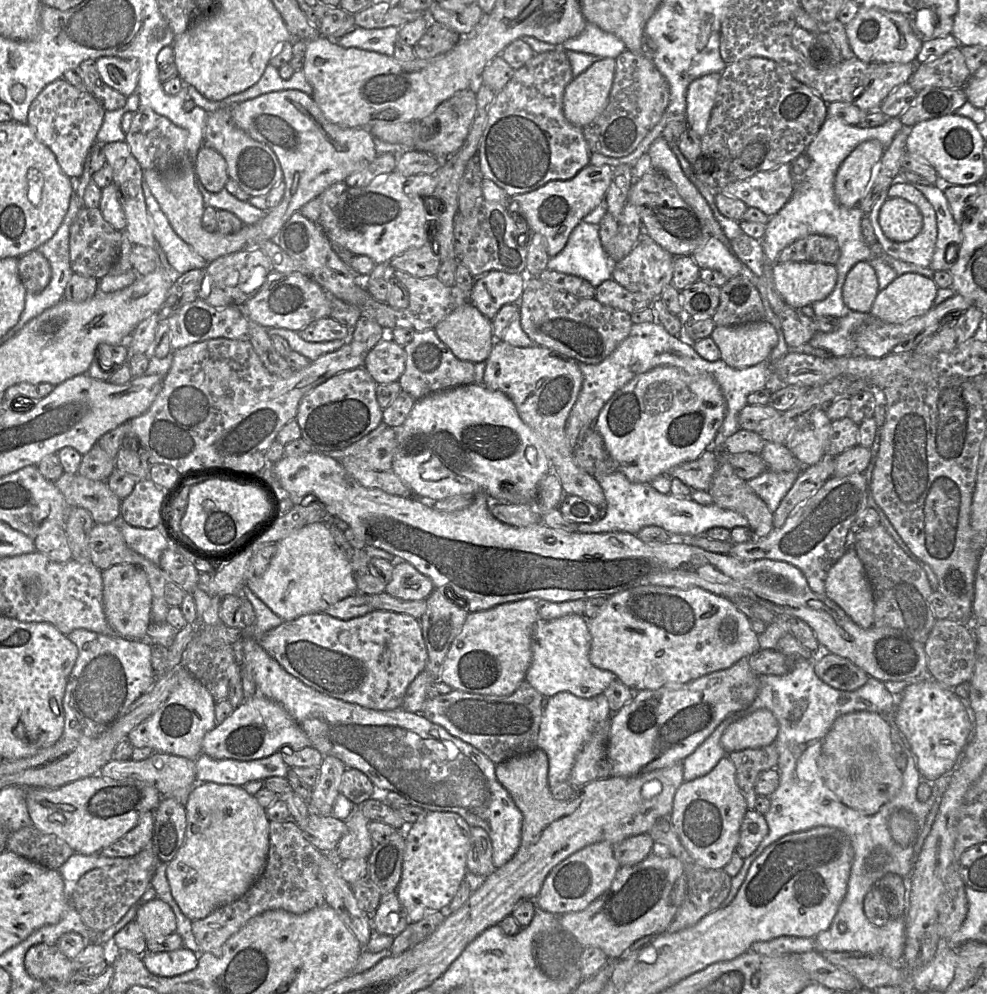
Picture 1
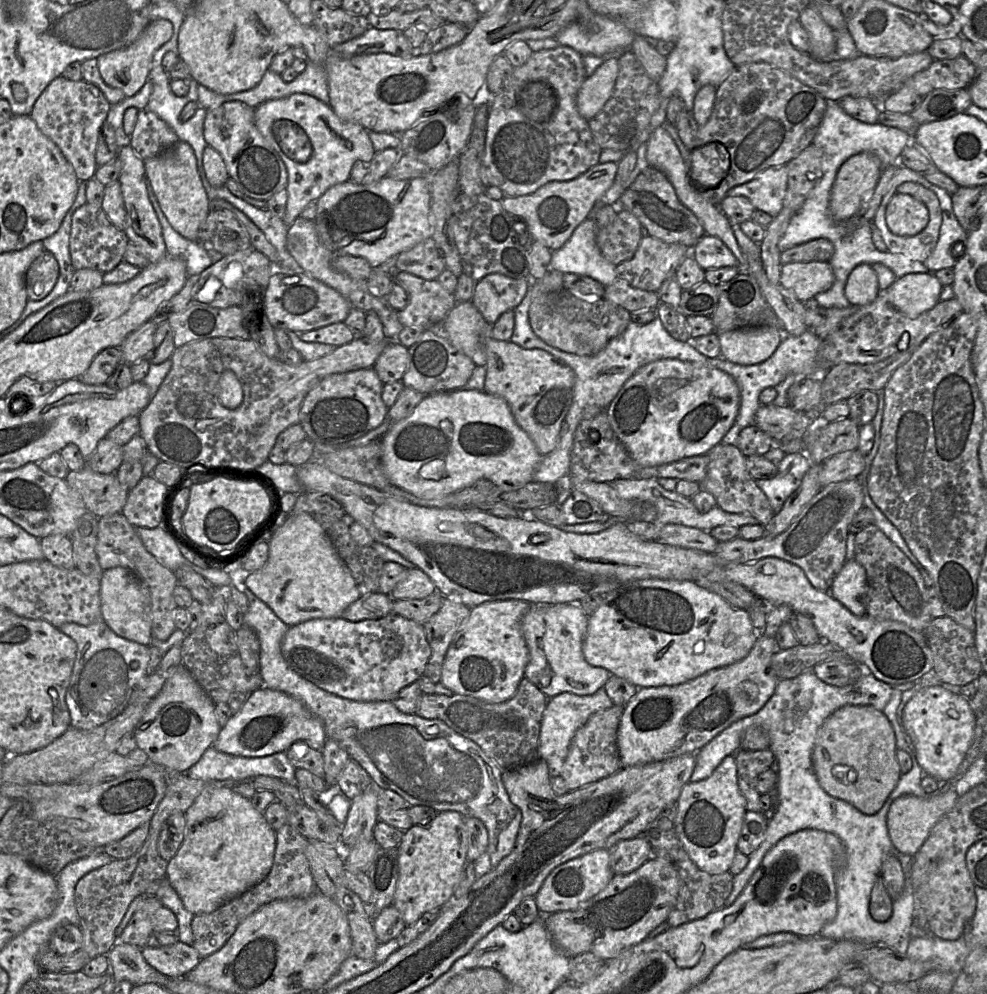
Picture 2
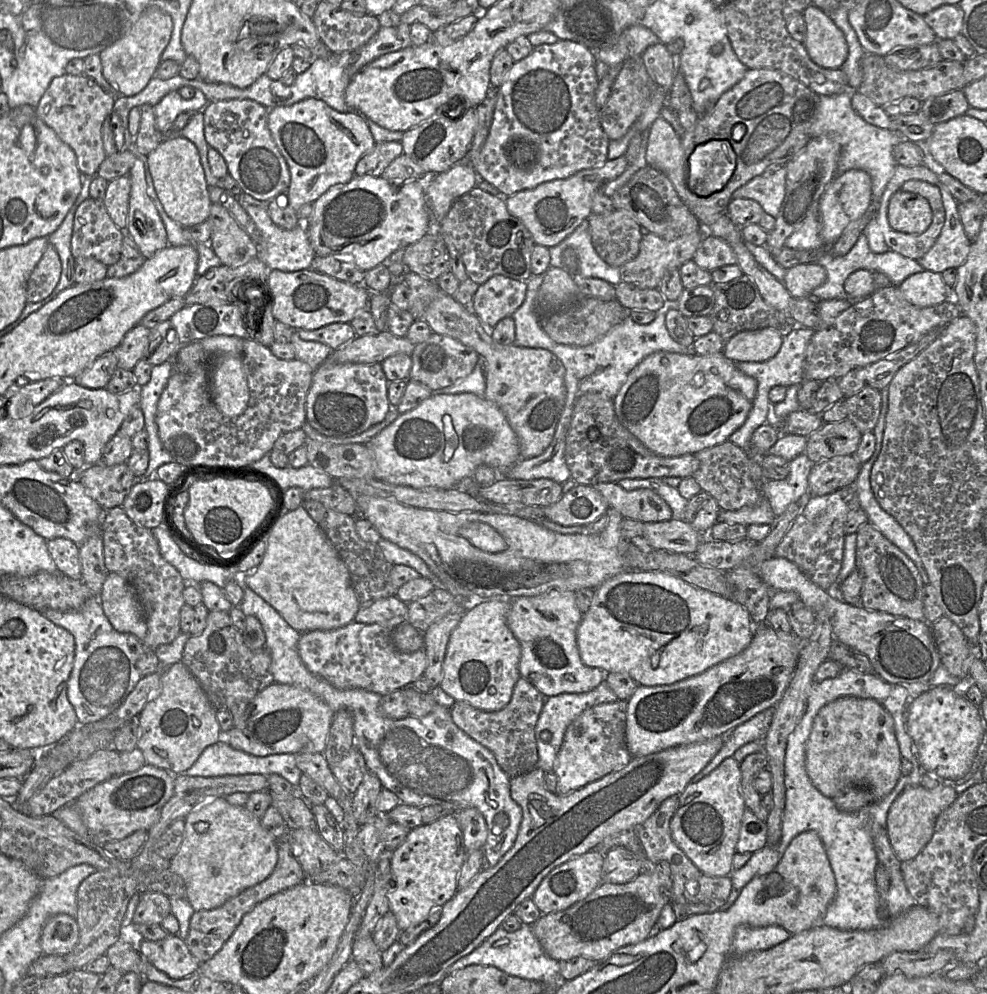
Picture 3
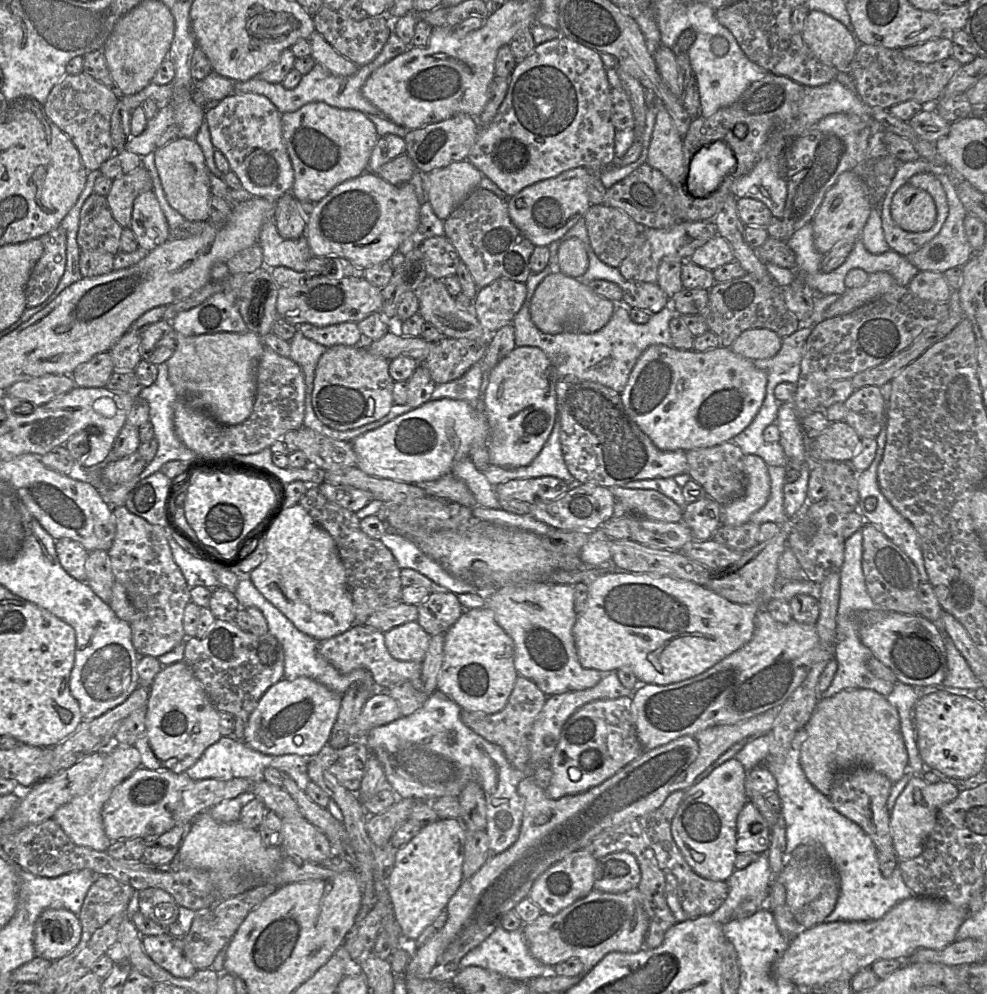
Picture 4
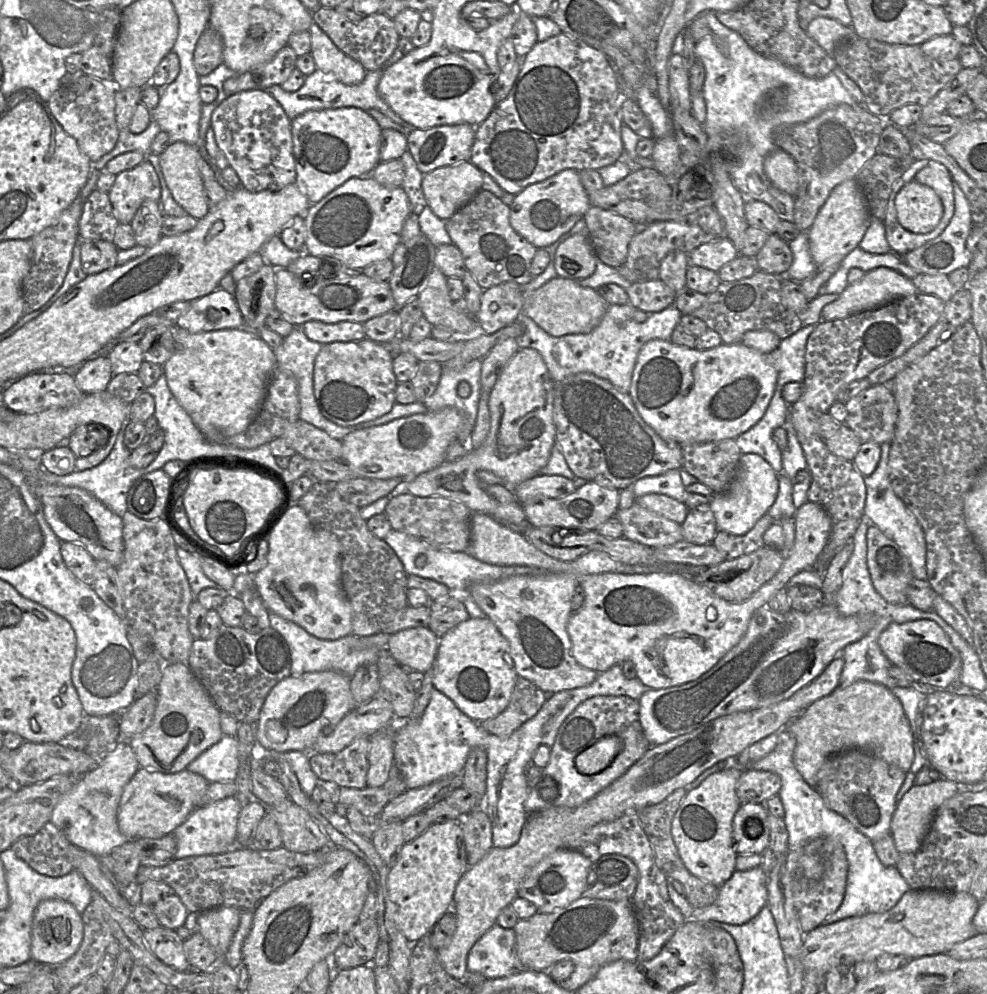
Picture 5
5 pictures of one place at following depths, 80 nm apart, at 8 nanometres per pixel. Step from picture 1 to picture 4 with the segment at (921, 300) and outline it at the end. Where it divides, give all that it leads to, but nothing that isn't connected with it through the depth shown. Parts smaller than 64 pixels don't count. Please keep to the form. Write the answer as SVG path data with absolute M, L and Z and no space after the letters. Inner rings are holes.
M920 271L907 287L920 299L939 303L947 303L954 290L938 271Z

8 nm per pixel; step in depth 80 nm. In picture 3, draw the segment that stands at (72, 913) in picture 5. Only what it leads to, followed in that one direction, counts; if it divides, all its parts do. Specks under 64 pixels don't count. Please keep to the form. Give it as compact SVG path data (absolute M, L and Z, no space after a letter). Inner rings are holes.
M66 914L50 917L41 934L44 955L67 955L77 945L79 927L75 918Z

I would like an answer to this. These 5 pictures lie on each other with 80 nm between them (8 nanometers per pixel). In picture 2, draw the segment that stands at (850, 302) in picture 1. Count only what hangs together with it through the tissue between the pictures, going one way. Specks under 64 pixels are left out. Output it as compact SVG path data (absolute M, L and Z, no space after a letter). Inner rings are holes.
M869 264L857 265L849 274L844 294L851 306L872 303L879 294L878 278Z

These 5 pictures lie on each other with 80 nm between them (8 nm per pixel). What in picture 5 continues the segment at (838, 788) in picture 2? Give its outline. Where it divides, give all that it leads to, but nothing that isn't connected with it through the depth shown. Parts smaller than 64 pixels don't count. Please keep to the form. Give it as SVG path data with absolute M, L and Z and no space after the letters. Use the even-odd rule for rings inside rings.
M870 681L837 687L801 712L787 725L787 731L796 739L794 765L813 788L824 761L844 750L871 752L905 772L909 772L914 759L914 735L901 702L892 690Z

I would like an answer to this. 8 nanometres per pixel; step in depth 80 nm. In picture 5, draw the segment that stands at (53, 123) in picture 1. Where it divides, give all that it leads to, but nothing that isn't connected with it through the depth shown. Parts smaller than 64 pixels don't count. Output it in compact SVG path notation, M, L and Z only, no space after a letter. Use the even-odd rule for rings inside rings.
M95 77L90 78L91 86L83 94L61 84L50 97L48 106L65 132L76 139L80 150L94 163L114 149L120 131L115 116L116 87Z

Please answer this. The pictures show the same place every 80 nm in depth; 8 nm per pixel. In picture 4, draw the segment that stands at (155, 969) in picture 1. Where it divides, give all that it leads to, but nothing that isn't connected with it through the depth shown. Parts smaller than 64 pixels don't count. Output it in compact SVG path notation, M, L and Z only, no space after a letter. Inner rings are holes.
M166 931L161 935L142 936L142 946L158 966L175 977L189 978L197 971L184 953L183 938Z

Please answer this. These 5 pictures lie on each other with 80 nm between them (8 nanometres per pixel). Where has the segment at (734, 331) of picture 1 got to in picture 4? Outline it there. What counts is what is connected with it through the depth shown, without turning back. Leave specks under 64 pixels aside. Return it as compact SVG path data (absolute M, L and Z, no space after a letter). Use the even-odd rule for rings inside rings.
M766 328L748 329L732 343L730 349L745 358L768 359L775 356L782 346L782 338Z

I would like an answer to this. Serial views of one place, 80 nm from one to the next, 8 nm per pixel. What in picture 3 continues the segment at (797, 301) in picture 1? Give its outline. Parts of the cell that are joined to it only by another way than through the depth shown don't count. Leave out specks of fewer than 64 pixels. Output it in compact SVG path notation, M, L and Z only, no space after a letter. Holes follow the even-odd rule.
M817 263L799 264L786 270L784 287L793 298L809 297L827 278L826 270Z

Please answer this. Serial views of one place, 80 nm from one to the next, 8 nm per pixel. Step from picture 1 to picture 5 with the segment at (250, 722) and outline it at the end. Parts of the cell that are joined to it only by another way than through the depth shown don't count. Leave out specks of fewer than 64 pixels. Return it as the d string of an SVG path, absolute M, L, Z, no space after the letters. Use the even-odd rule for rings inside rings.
M338 671L289 676L269 692L255 724L255 740L264 750L307 752L318 737L334 727L357 706L350 689L351 678Z

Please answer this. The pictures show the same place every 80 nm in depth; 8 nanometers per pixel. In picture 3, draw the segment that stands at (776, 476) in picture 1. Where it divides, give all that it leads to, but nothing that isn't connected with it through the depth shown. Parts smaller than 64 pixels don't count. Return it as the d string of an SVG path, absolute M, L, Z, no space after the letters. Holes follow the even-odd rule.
M801 453L787 463L789 474L785 479L765 480L760 485L776 516L794 502L802 503L803 508L812 497L808 494L808 478L814 464L805 453Z

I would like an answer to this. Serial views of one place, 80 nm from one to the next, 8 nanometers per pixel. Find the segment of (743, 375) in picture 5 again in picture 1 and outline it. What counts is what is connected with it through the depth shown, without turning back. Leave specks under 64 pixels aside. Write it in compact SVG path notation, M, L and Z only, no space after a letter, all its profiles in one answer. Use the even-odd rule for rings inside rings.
M658 366L635 376L606 402L593 423L617 463L617 471L636 483L650 483L674 466L697 459L713 445L727 412L726 400L709 373L690 374L674 366Z

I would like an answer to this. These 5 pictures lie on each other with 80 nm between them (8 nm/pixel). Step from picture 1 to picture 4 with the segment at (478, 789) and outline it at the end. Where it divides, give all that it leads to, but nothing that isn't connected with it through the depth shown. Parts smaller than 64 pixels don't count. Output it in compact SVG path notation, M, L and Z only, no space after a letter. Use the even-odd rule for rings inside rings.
M251 579L241 580L236 591L233 593L242 609L255 607L264 615L268 633L274 636L282 645L284 651L284 675L287 680L295 680L298 677L308 677L318 683L323 684L328 689L343 695L352 684L364 684L370 688L375 688L375 683L370 671L366 669L356 669L349 673L341 673L332 666L319 652L319 641L299 631L294 624L285 617L276 607L274 607L256 589ZM434 693L430 695L422 708L413 714L370 730L363 741L382 764L386 782L398 798L415 798L434 801L444 796L459 796L470 781L477 781L485 794L486 831L489 836L490 855L502 853L514 844L519 835L523 819L525 801L517 792L522 779L529 776L526 772L515 769L498 745L476 734L461 720L461 708L452 699L442 699Z

